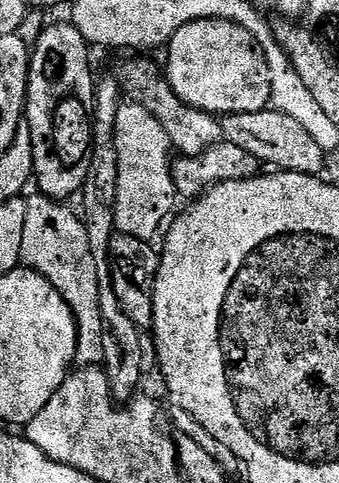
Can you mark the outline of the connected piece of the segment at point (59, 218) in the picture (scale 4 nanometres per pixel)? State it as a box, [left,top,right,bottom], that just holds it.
[20,194,104,366]

